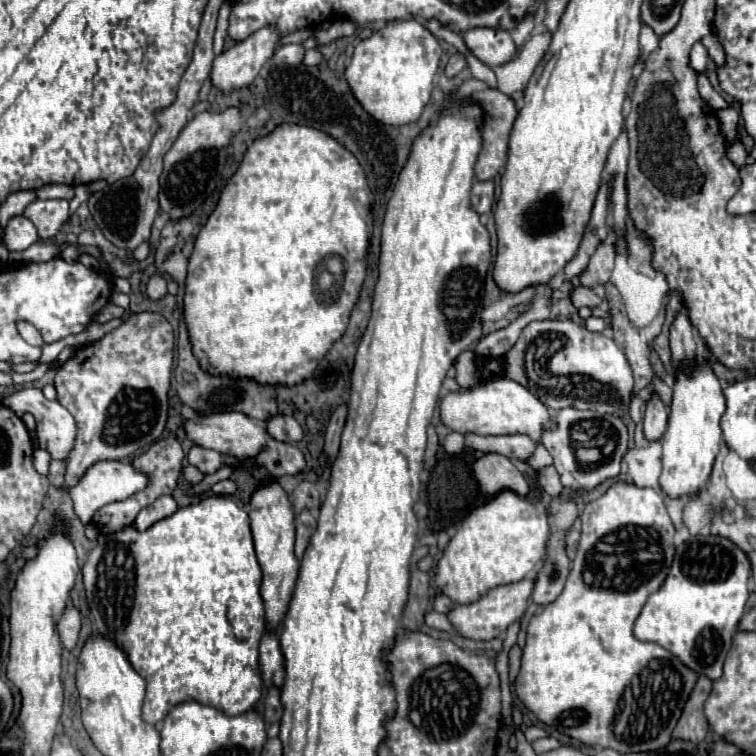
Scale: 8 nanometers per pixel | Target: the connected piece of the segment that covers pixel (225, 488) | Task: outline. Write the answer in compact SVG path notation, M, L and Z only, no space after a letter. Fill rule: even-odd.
M221 480L217 484L213 484L213 494L221 494L221 496L231 496L237 492L237 486L233 480Z

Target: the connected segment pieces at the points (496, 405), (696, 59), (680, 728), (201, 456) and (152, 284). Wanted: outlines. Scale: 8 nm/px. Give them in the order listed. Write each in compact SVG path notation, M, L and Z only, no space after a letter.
M493 378L485 384L475 386L469 392L449 392L441 400L441 420L455 432L475 432L475 434L525 434L539 442L541 432L557 428L553 412L547 404L541 404L533 392L509 378Z
M697 42L693 48L691 48L691 54L689 54L689 66L695 70L695 72L705 72L707 68L707 50L703 48L701 42Z
M699 676L685 708L681 714L681 720L677 722L677 728L673 730L673 736L683 740L703 740L707 736L709 724L703 714L703 704L709 698L709 692L713 688L713 680L707 676Z
M193 446L191 452L187 454L187 460L191 466L199 468L203 474L215 474L223 466L223 456L215 450Z
M151 276L149 280L147 280L147 286L145 286L145 294L149 296L149 300L161 300L161 298L165 298L165 294L167 294L167 282L165 282L165 278L163 276Z

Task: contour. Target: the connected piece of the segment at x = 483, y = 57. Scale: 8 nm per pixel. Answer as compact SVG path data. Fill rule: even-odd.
M469 28L461 32L465 46L473 56L489 66L501 66L511 60L517 46L507 30L499 28Z

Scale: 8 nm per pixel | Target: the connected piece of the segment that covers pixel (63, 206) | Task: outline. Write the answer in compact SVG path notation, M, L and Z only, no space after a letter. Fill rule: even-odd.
M37 200L31 202L23 212L39 230L41 240L53 238L69 218L67 200Z

